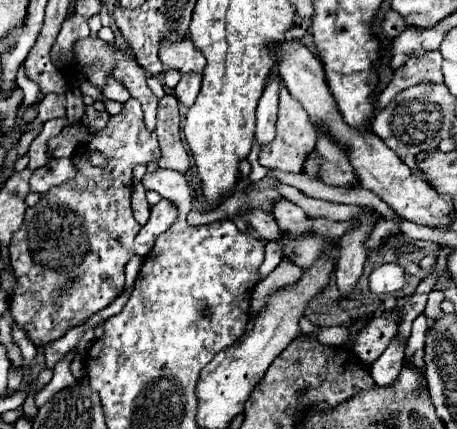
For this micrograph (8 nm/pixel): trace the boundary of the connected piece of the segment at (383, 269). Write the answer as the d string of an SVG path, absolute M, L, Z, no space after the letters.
M382 264L370 274L370 290L374 294L390 294L404 286L404 270L398 264Z

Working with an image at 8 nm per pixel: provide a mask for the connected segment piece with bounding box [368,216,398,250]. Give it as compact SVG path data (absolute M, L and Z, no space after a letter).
M380 216L378 222L376 222L376 228L372 230L372 234L370 234L370 238L368 238L368 248L370 248L370 250L378 248L384 238L388 238L390 234L396 234L396 232L398 232L396 222L392 222L392 220Z

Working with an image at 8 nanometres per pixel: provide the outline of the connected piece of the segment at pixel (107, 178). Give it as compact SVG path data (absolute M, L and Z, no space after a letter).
M130 98L124 104L122 114L110 116L110 122L104 130L94 134L94 140L86 144L88 150L100 150L108 158L106 168L90 166L84 158L74 158L74 164L80 168L80 176L68 184L50 188L44 198L26 210L22 228L14 234L10 242L10 264L14 268L20 286L10 300L10 312L14 322L24 330L24 334L34 342L34 346L46 346L70 328L82 324L94 312L106 308L124 286L124 266L134 256L134 236L140 230L140 224L132 216L130 194L132 194L132 170L138 164L150 164L160 160L160 148L154 132L144 128L144 116L140 102Z

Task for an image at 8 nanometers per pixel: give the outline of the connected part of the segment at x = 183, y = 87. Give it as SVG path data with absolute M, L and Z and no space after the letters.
M194 72L194 74L184 74L180 78L180 82L176 84L176 96L178 100L184 104L184 106L192 106L196 96L198 96L198 90L200 90L200 82L202 82L202 74Z

